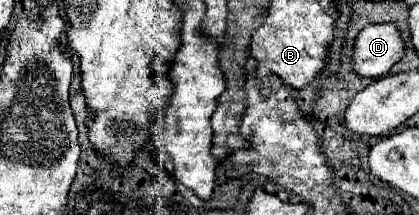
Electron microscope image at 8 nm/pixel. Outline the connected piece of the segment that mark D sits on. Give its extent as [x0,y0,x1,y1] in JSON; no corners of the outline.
[353,25,403,79]

